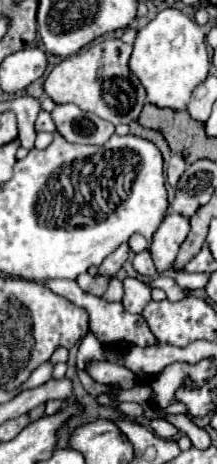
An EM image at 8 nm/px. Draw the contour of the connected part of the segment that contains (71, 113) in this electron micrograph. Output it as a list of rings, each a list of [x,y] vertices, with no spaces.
[[[75,104],[55,106],[51,112],[51,118],[57,126],[57,132],[67,142],[101,146],[115,132],[115,126],[111,122],[107,122],[107,120],[103,120],[91,112],[83,112]]]

